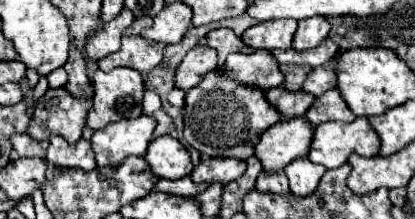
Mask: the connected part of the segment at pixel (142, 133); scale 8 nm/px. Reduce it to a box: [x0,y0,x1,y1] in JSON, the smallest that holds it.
[90,116,154,168]

